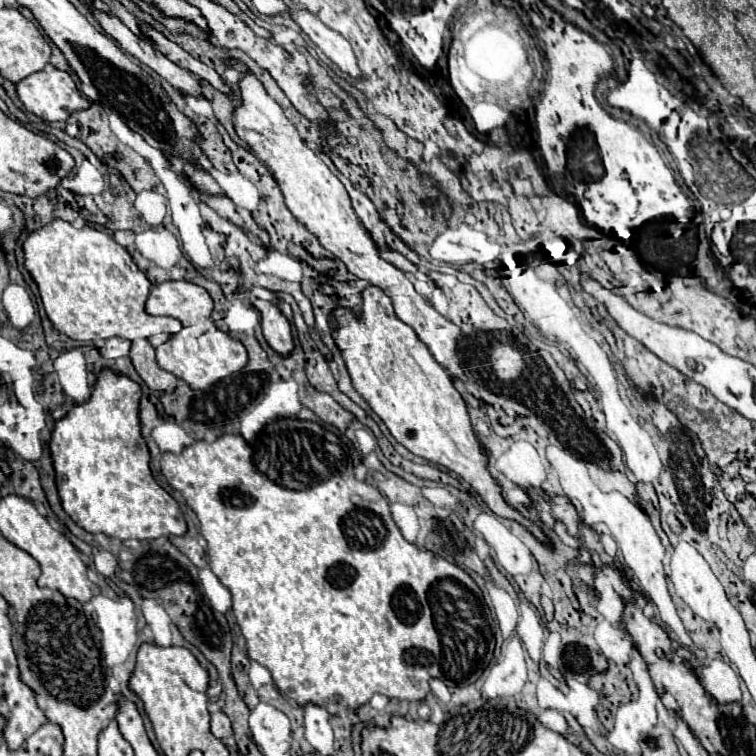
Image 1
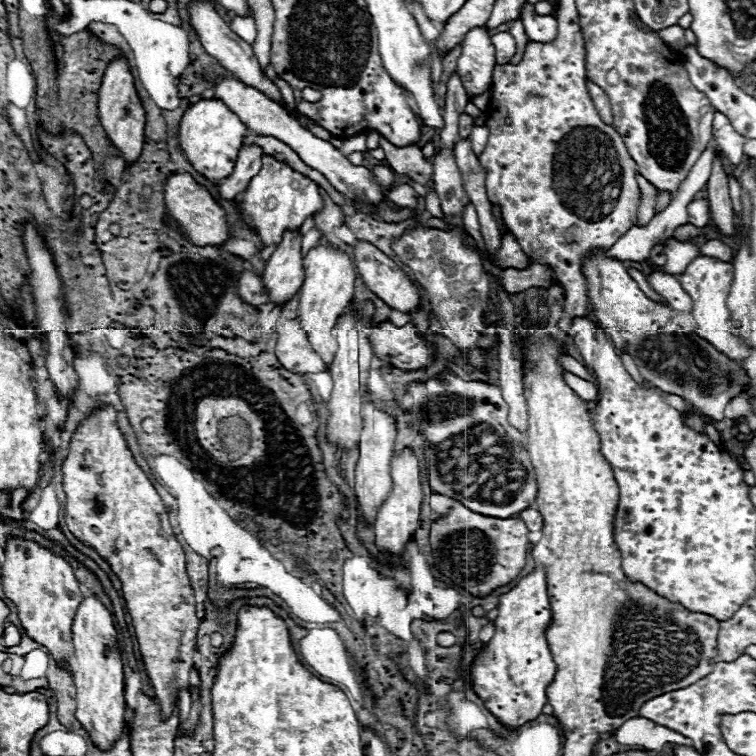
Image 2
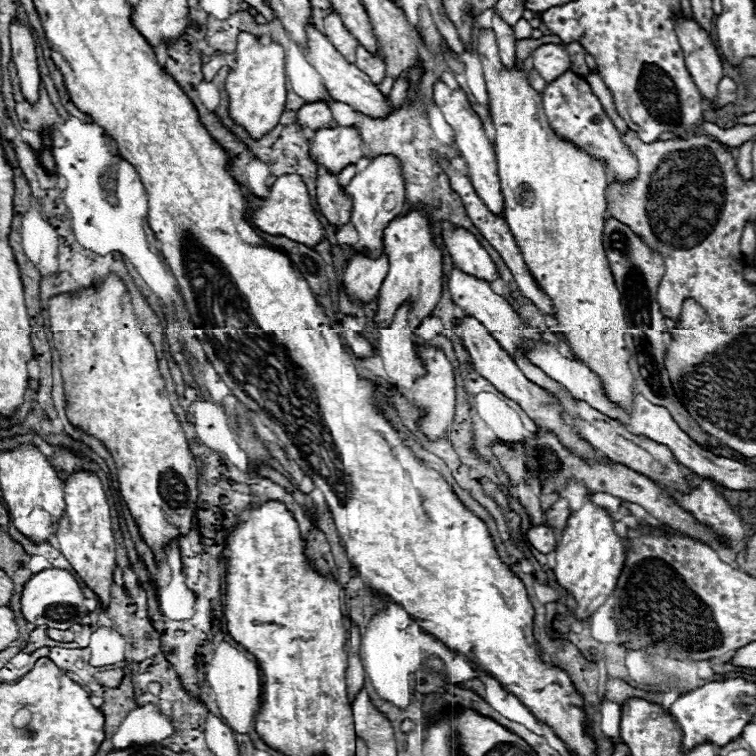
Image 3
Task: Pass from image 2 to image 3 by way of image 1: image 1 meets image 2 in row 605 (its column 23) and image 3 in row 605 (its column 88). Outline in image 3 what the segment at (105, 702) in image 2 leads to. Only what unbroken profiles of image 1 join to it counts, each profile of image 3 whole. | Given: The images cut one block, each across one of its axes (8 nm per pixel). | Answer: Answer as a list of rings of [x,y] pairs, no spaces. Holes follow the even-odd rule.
[[[74,470],[64,480],[64,514],[58,522],[54,540],[64,554],[64,558],[72,564],[74,572],[78,574],[84,584],[98,594],[102,600],[102,608],[106,608],[110,600],[112,588],[112,574],[114,574],[114,538],[112,538],[112,522],[110,522],[110,506],[102,488],[100,478],[94,472]]]

